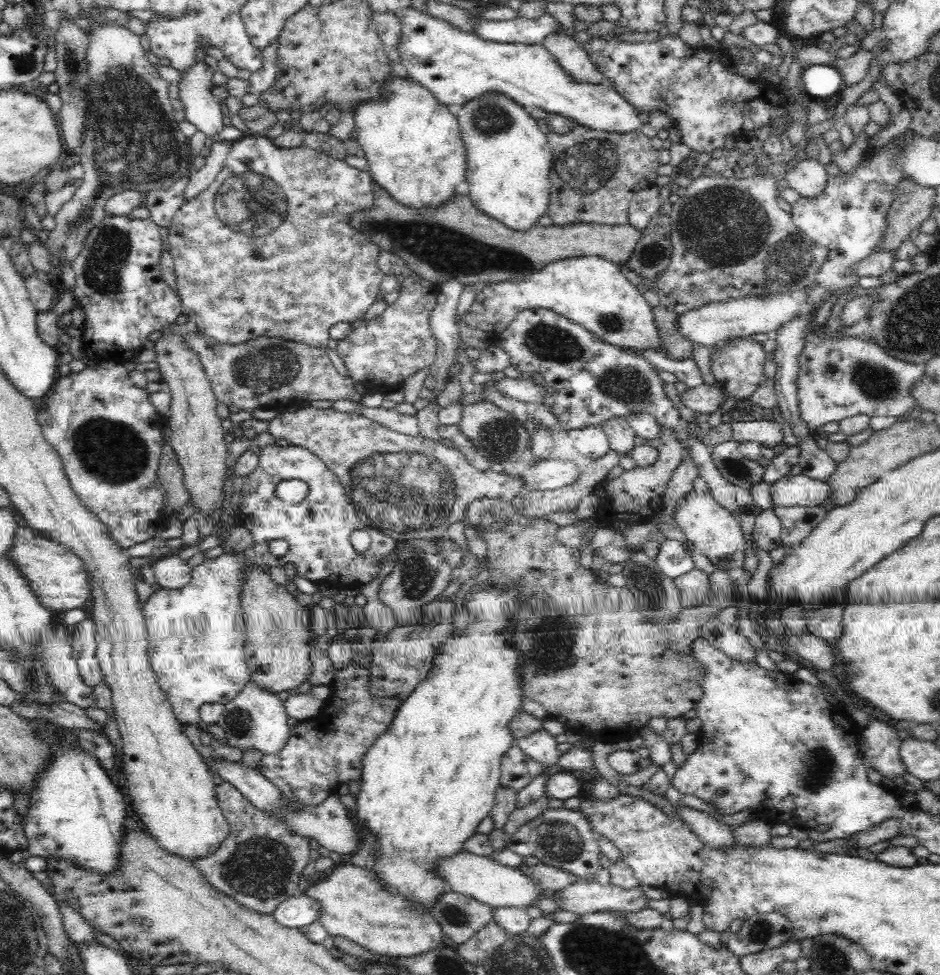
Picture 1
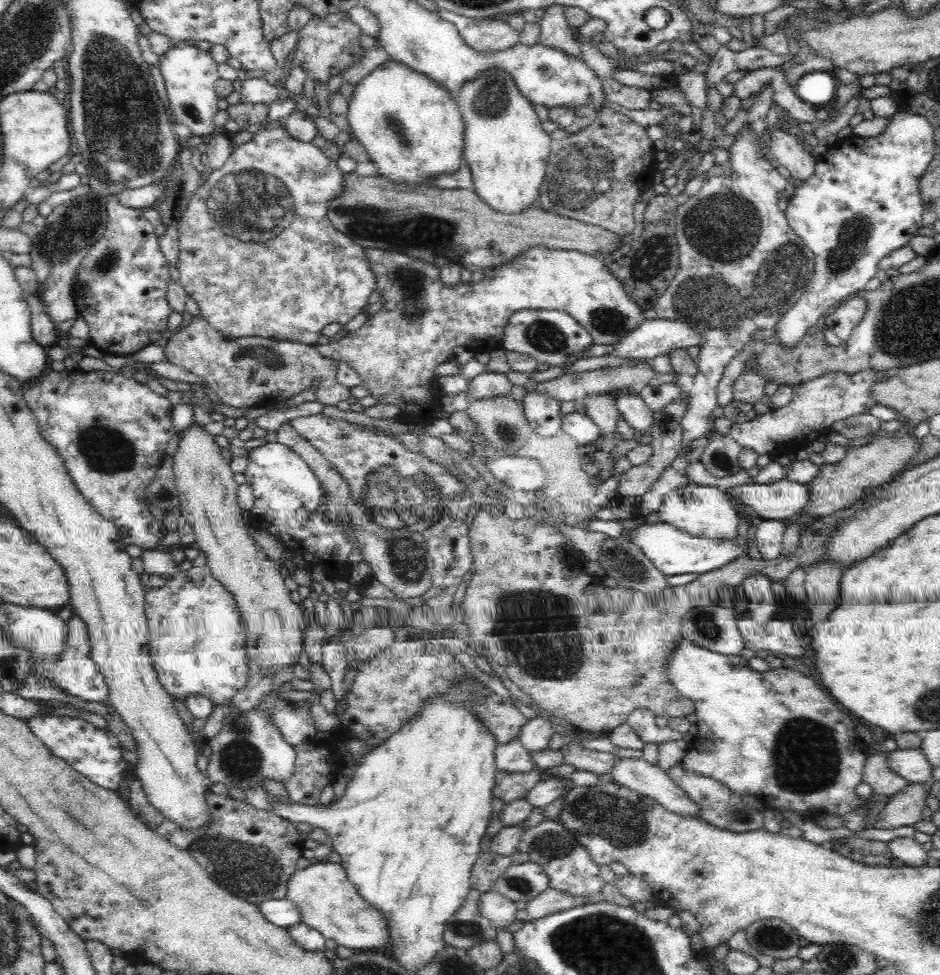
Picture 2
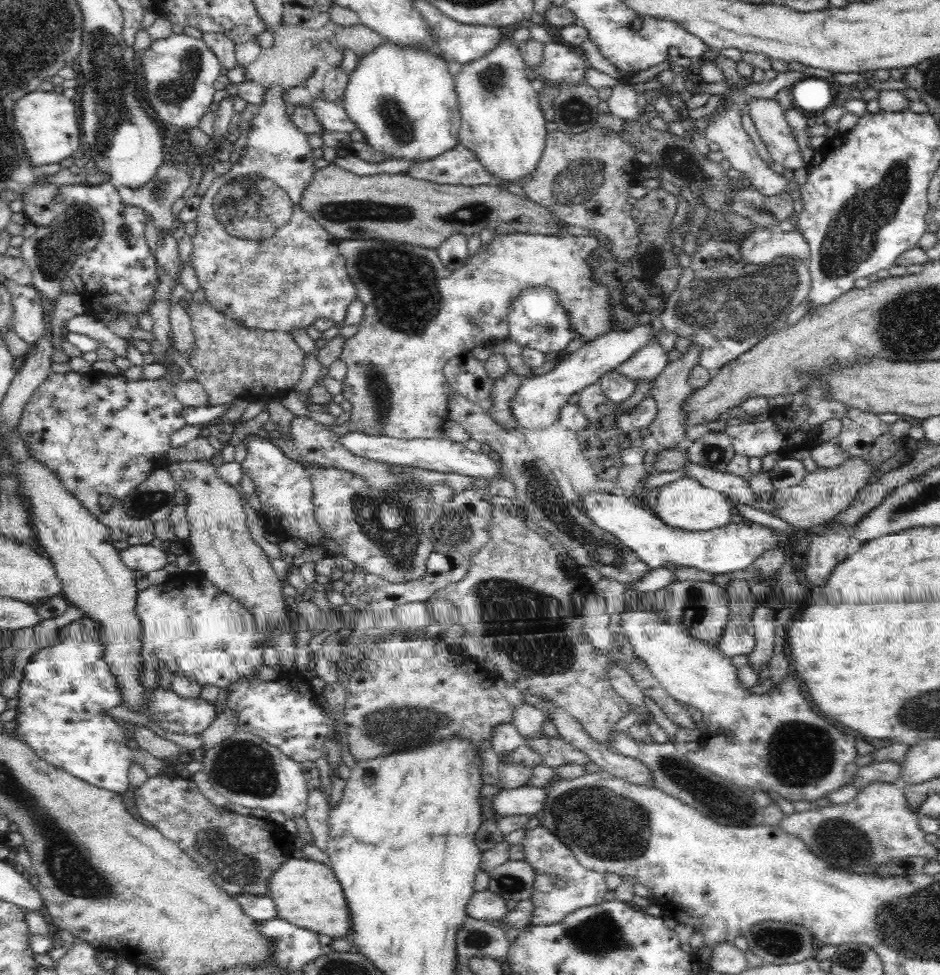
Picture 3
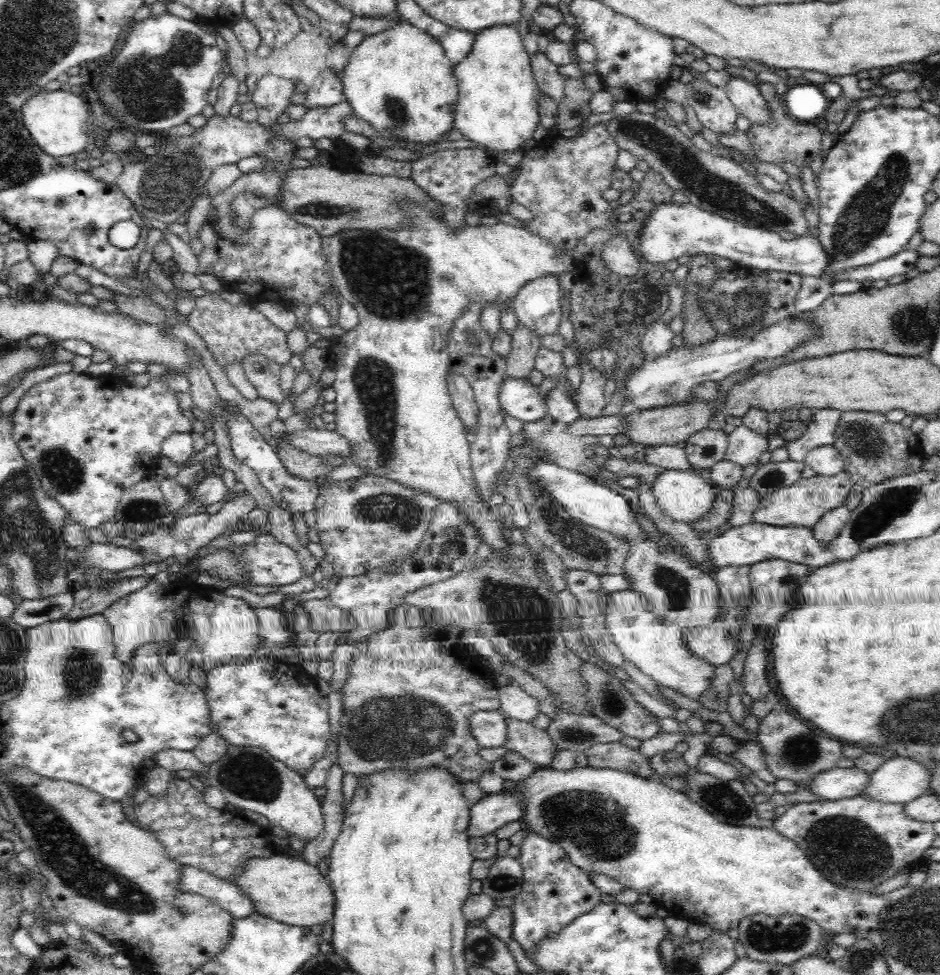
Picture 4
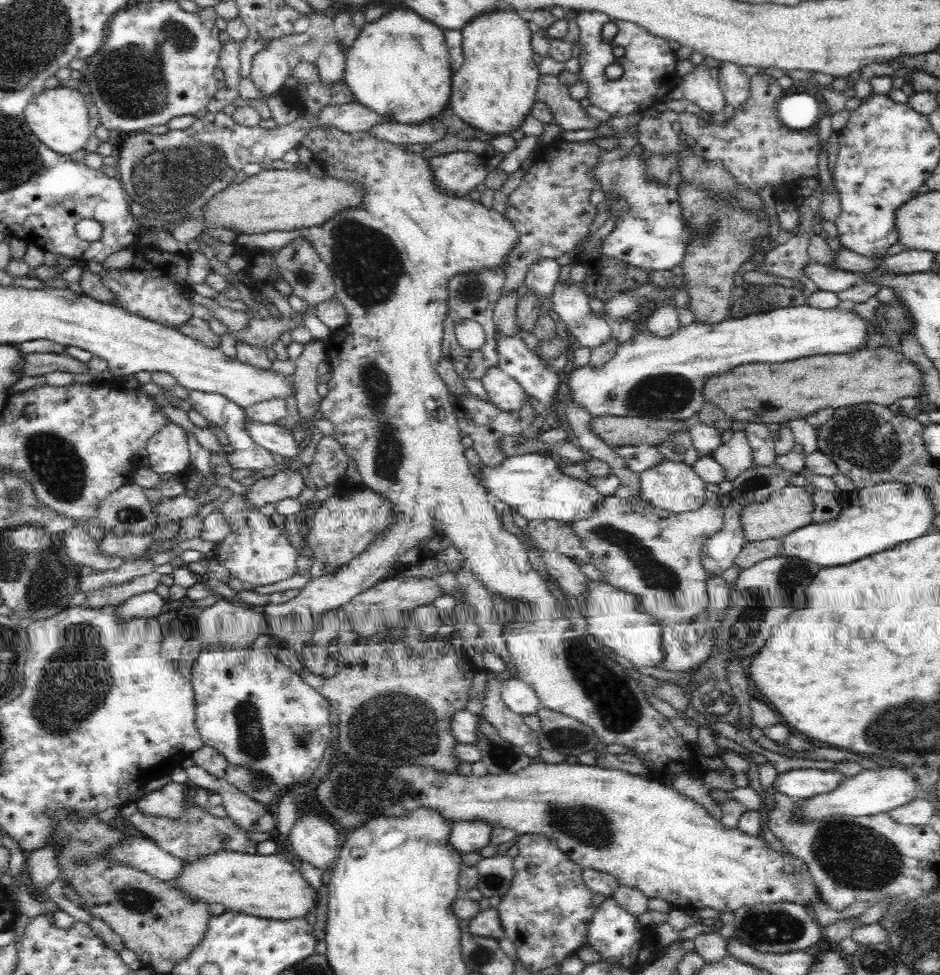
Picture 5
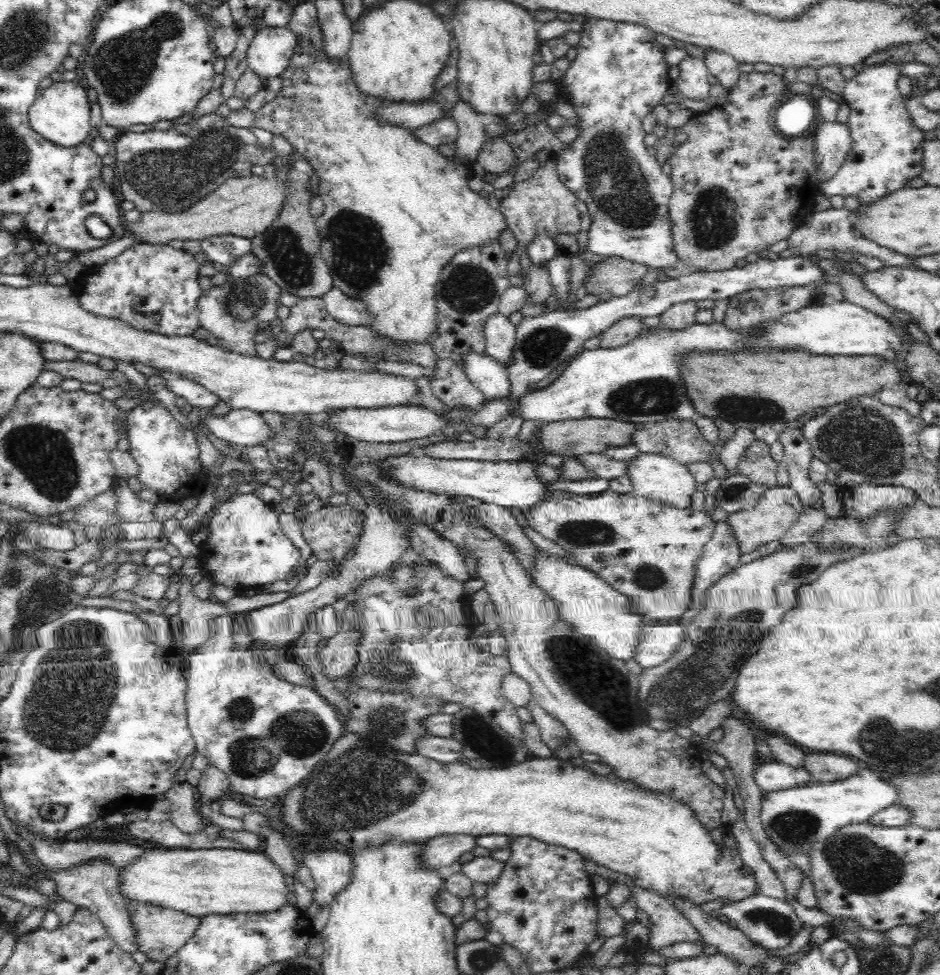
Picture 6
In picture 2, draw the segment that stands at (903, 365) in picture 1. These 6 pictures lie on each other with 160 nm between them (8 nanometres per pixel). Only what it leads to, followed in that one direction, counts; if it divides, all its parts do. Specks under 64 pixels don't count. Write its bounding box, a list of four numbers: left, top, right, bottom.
[728,369,886,456]

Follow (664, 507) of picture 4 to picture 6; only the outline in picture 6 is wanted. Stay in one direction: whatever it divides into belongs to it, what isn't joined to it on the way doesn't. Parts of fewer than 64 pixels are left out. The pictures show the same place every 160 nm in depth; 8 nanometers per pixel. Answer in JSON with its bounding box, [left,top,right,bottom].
[626,453,696,509]

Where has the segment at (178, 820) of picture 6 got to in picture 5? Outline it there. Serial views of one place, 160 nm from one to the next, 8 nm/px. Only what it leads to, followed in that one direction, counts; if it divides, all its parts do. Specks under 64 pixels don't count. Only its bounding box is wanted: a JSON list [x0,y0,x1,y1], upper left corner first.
[136,782,187,818]

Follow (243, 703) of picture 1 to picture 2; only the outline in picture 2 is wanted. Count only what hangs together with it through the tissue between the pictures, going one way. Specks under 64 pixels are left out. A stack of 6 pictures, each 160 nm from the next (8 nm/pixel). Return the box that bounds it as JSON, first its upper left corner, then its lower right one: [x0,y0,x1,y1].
[203,709,296,791]

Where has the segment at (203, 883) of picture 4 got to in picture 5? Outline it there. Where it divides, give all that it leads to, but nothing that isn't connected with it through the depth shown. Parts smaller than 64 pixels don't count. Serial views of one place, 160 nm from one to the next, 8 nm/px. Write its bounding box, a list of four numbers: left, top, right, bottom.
[110,838,183,881]

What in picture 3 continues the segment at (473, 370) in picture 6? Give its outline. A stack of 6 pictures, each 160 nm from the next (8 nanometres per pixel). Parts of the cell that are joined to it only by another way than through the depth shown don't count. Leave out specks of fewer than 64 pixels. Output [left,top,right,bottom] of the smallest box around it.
[511,325,654,429]

